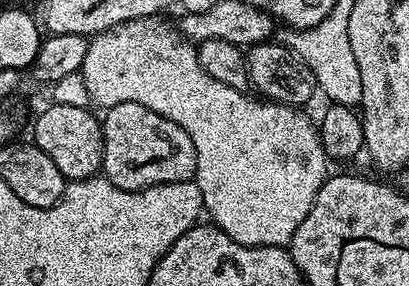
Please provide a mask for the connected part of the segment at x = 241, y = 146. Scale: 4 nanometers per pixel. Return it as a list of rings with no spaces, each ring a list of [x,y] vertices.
[[[157,16],[137,18],[103,34],[92,35],[87,56],[83,56],[79,81],[85,85],[90,100],[98,102],[101,108],[128,102],[143,104],[143,108],[151,108],[151,112],[175,120],[175,124],[191,136],[197,161],[195,181],[203,196],[204,213],[210,214],[212,225],[227,232],[233,242],[244,246],[288,247],[295,236],[295,228],[307,220],[307,212],[311,212],[311,204],[315,204],[315,196],[327,177],[327,159],[320,133],[316,129],[305,130],[304,120],[296,118],[290,107],[266,105],[256,97],[248,98],[244,89],[219,84],[219,80],[212,78],[203,64],[199,64],[197,46],[184,37],[180,29],[173,27],[172,30],[161,20]]]

